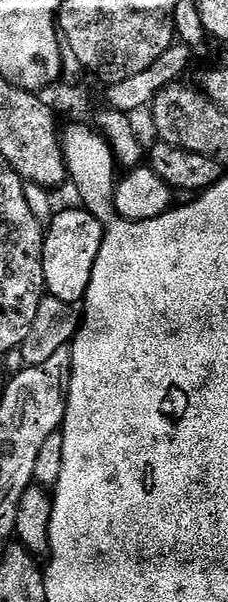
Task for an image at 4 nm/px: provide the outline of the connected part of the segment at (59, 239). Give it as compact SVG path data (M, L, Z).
M79 207L79 209L68 209L60 212L53 219L51 227L49 224L45 236L42 260L44 261L44 275L49 296L65 303L81 304L86 298L92 273L97 268L99 251L105 244L105 226L90 211Z

